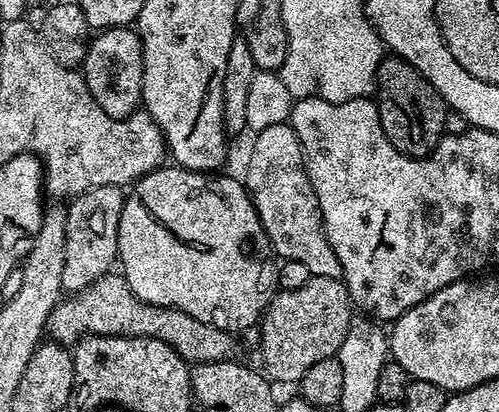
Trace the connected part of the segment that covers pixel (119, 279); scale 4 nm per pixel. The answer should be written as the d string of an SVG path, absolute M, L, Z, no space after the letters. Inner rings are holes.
M120 273L101 275L92 285L59 299L48 317L46 331L53 342L63 345L73 345L84 335L127 335L128 337L147 335L172 345L172 349L176 349L176 353L180 353L180 357L190 365L230 359L233 356L235 339L231 332L216 329L216 325L208 325L204 321L196 321L196 317L188 317L188 313L180 313L171 307L157 307L140 301L140 297L136 297L136 293L128 289L126 278Z

